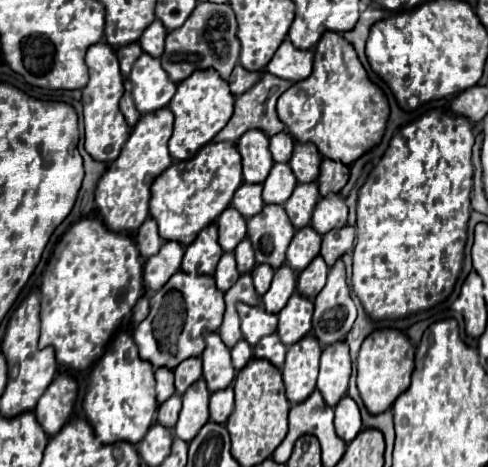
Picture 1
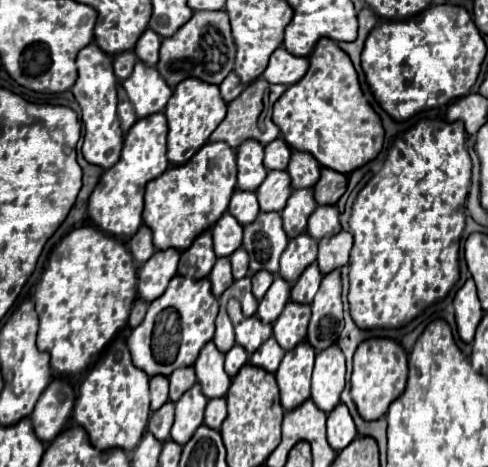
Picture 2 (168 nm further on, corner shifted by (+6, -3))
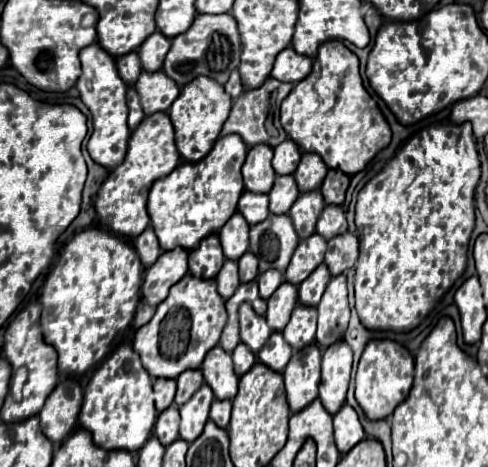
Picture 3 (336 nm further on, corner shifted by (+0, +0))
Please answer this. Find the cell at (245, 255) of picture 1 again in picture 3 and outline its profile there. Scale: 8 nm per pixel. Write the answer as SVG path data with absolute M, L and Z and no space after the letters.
M246 251L240 257L238 267L240 267L240 283L250 283L258 277L258 259L250 251Z

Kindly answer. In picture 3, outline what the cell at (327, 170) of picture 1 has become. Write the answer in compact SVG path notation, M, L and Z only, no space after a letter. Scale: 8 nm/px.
M330 169L320 191L324 195L324 201L328 205L342 205L344 203L344 195L346 195L346 189L348 189L348 183L350 183L350 177L344 175L342 171L334 171Z

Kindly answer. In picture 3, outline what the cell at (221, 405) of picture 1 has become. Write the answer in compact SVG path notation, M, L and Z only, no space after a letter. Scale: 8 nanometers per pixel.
M214 401L212 403L212 409L210 409L210 419L218 425L218 427L222 427L222 429L226 429L228 427L228 423L230 423L230 411L232 411L232 401Z

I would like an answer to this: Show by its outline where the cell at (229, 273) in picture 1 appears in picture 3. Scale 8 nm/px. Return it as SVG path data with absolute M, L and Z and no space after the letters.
M226 261L224 267L222 267L222 271L216 277L216 283L218 283L218 293L224 299L230 299L234 295L236 287L240 285L240 279L238 279L238 263L236 261Z

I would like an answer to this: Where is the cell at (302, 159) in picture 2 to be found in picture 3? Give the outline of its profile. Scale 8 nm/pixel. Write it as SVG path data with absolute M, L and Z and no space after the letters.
M304 153L302 159L300 159L300 165L298 165L296 173L294 173L294 179L298 183L300 193L320 189L326 173L328 173L328 167L322 163L320 155Z

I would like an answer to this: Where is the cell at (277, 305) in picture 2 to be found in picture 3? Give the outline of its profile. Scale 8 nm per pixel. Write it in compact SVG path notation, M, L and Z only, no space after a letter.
M284 281L282 287L278 287L278 291L274 291L274 295L268 299L266 321L270 323L270 329L282 331L288 325L296 305L298 305L298 287Z

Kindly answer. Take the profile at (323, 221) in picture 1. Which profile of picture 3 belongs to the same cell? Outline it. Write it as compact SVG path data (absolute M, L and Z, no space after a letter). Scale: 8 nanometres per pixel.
M326 205L318 223L316 223L316 231L324 237L324 239L332 239L336 235L342 235L348 231L348 223L346 223L346 215L342 211L342 207L338 205Z

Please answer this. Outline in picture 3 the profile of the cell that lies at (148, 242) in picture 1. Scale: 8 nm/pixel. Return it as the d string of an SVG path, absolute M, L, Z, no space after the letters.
M146 227L146 231L136 237L134 241L134 249L138 251L140 259L142 259L142 265L148 269L150 265L156 263L156 259L162 255L162 249L158 245L158 239L156 239L156 233L152 227Z

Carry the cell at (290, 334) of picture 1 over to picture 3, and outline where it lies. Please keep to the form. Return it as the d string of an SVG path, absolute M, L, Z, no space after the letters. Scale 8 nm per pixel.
M296 305L292 311L290 323L282 331L284 339L292 345L292 349L302 349L306 345L314 343L316 335L316 307L306 307L306 305Z

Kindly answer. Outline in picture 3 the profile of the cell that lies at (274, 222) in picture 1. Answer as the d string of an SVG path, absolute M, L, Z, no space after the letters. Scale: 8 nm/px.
M268 215L262 223L250 227L250 251L260 261L260 273L268 269L286 271L294 249L298 247L298 235L288 215Z

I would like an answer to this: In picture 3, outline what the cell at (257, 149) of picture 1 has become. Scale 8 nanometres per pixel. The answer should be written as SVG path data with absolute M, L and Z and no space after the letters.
M258 145L248 151L246 163L242 167L244 175L244 187L252 193L268 193L274 185L276 173L272 169L272 147L270 145Z

